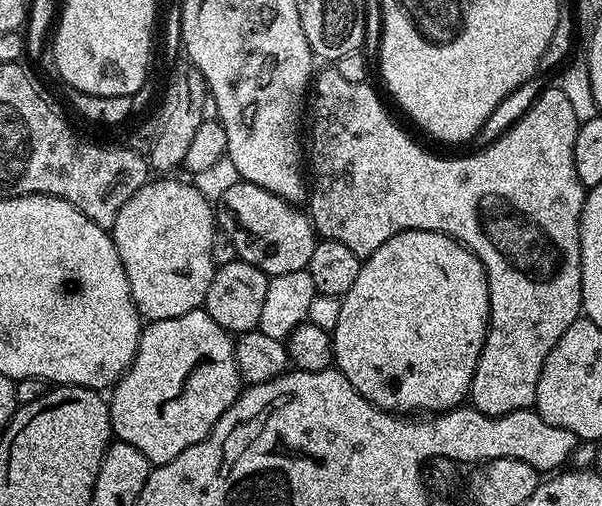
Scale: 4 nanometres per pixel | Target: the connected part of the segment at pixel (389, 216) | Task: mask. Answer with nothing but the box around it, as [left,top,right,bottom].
[309,67,585,417]

